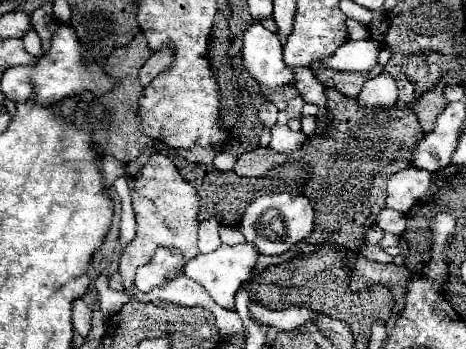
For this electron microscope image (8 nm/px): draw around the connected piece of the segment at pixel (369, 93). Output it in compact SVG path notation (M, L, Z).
M380 73L376 79L366 81L358 101L362 105L394 105L398 101L398 89L388 73Z

